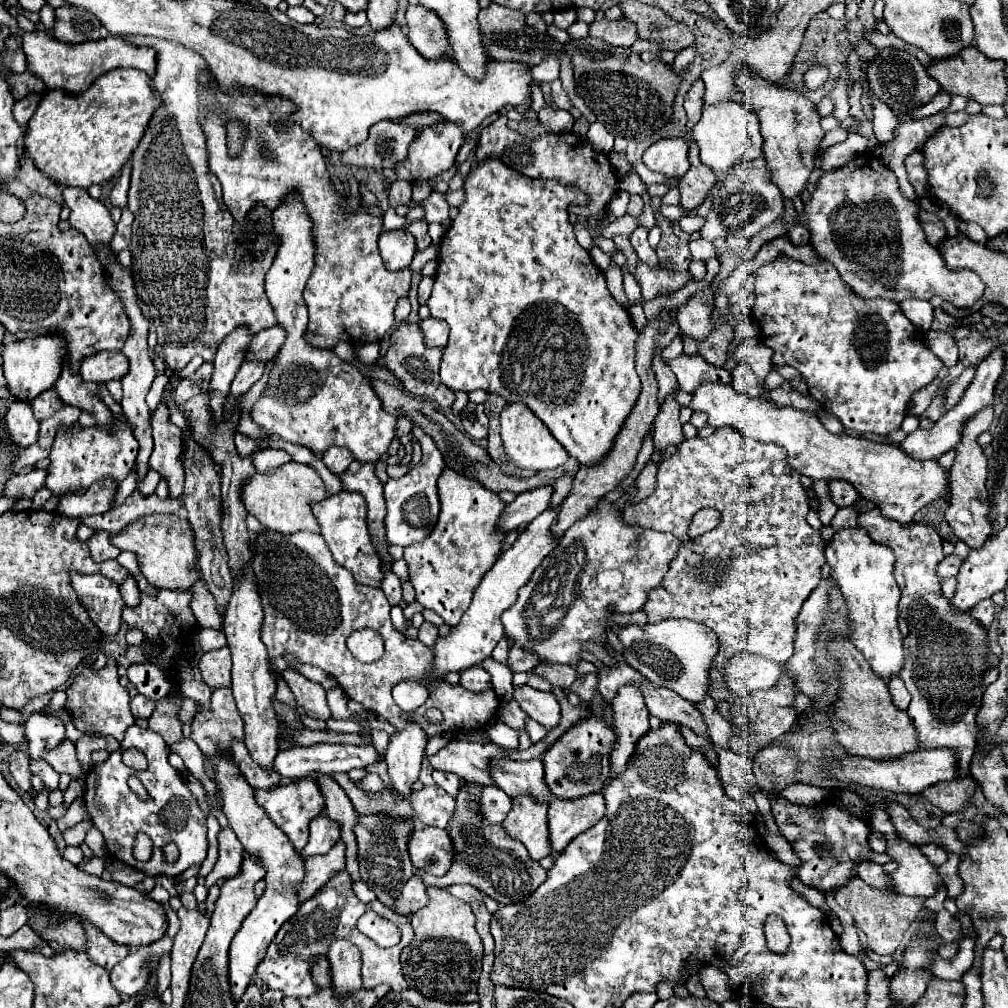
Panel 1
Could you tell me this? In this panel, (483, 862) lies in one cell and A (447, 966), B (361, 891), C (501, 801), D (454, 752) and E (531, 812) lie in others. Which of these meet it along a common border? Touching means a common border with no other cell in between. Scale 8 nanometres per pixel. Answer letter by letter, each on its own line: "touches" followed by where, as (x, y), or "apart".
A: touches (436, 886)
B: apart
C: touches (478, 811)
D: touches (474, 783)
E: touches (518, 843)

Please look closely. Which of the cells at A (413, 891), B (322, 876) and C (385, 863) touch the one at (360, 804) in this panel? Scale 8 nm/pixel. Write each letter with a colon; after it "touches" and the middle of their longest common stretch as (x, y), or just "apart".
A: apart
B: apart
C: touches (387, 814)

